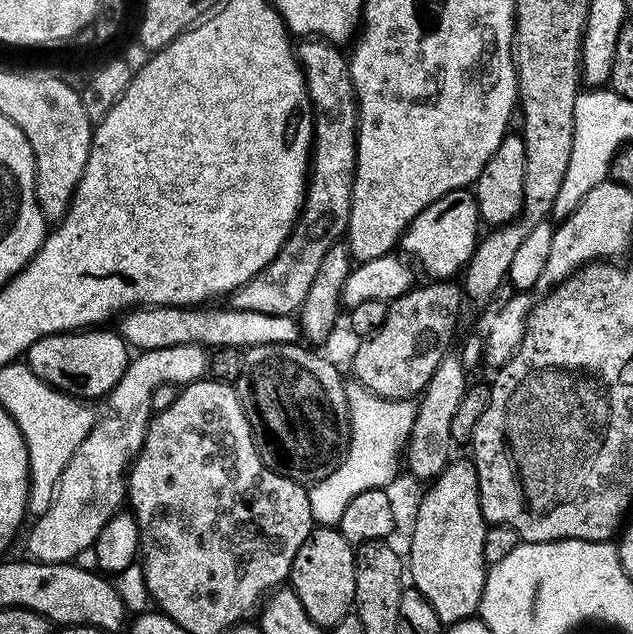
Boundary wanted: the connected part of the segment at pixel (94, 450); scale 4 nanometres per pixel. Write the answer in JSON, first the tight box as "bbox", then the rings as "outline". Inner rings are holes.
{"bbox":[27,345,210,563],"outline":[[[170,345],[170,349],[141,351],[129,362],[126,373],[122,373],[118,385],[107,396],[108,412],[97,418],[82,445],[74,449],[74,457],[62,469],[52,506],[35,520],[28,535],[27,554],[31,558],[38,563],[66,563],[95,544],[98,533],[125,502],[126,476],[148,432],[154,389],[163,383],[187,385],[205,378],[210,371],[208,355],[202,347]]]}

